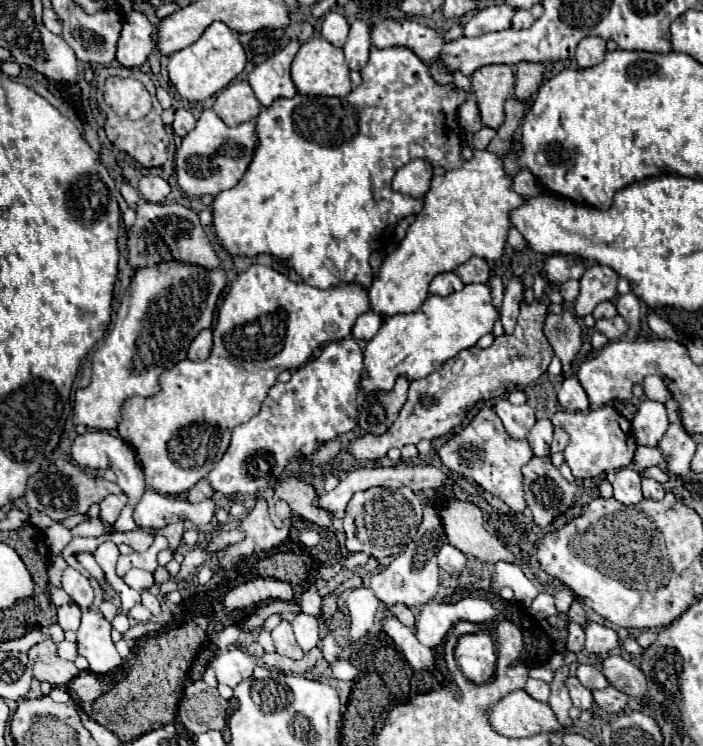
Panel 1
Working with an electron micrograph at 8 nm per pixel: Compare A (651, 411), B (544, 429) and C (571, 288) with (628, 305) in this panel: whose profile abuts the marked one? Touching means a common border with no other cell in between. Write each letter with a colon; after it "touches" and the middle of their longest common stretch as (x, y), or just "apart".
A: apart
B: apart
C: apart

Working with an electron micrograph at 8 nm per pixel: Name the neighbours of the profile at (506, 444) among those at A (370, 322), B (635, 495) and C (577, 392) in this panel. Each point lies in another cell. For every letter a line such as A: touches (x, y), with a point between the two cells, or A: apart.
A: apart
B: apart
C: apart

